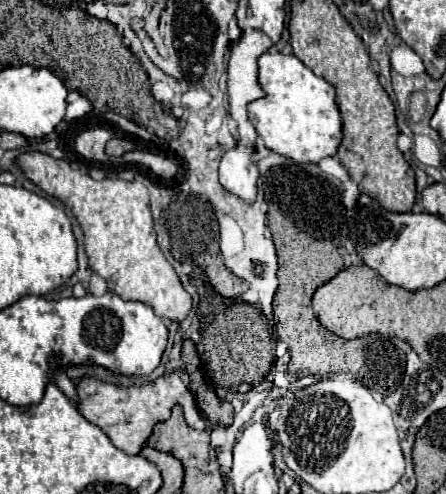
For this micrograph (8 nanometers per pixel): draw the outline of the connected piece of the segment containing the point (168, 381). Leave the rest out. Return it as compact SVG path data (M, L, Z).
M175 372L157 378L147 386L133 386L133 388L83 378L77 384L77 392L79 392L79 412L91 424L99 426L111 438L111 442L127 454L139 454L149 438L149 434L145 432L149 432L157 422L167 420L171 416L171 408L175 404L181 404L183 398L191 394L187 386L181 382L179 374Z

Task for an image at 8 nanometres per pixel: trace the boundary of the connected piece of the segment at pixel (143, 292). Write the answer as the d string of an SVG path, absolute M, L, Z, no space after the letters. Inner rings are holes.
M43 152L21 154L17 158L17 166L45 194L59 198L79 220L85 232L89 266L107 280L111 292L123 300L137 300L151 306L165 320L179 324L187 318L191 310L191 296L157 246L149 208L149 190L141 182L125 182L119 178L93 180L89 174Z

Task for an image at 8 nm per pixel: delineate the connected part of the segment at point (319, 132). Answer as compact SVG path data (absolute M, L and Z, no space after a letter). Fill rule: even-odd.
M265 52L259 58L259 84L265 90L265 98L249 104L249 120L255 126L257 134L263 138L265 146L285 158L291 158L299 164L317 164L323 158L335 156L343 140L343 118L335 102L335 88L325 80L315 76L299 58L293 54L285 56L281 52Z

